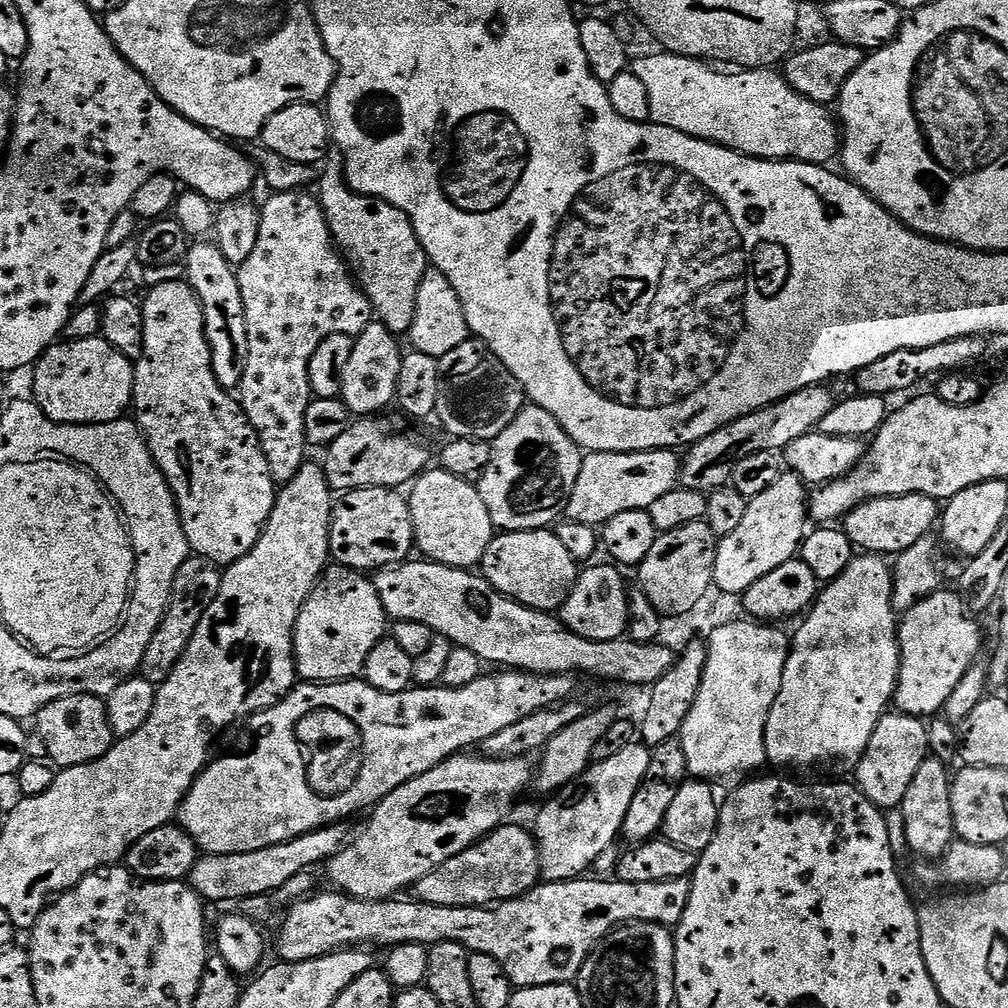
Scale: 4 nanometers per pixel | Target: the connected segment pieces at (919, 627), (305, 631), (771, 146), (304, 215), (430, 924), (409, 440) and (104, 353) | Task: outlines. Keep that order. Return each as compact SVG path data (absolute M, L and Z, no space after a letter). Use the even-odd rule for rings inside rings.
M937 590L903 613L898 624L900 673L896 679L894 704L908 716L929 718L941 711L958 686L962 674L977 663L980 652L980 628L964 616L966 604L955 591Z
M329 566L325 568L324 575L316 583L316 589L308 595L307 602L300 608L300 613L296 619L296 628L292 631L292 652L296 656L296 674L301 681L304 682L319 682L321 684L335 684L341 680L354 680L363 673L364 663L370 654L370 650L374 650L374 646L379 640L385 639L386 625L389 623L388 616L384 613L382 602L378 598L378 590L375 583L371 579L368 580L363 571L355 568L342 568L339 566Z
M665 54L654 58L638 58L631 61L630 70L638 78L642 78L642 83L646 86L646 95L650 98L651 123L670 126L674 130L682 130L682 134L690 134L699 140L709 140L712 144L720 144L724 148L729 148L735 152L741 152L743 156L754 156L757 160L801 160L804 164L823 164L831 165L837 159L838 153L842 147L842 132L838 127L838 120L835 115L832 116L827 107L802 94L798 94L789 86L787 80L779 71L766 68L754 68L751 70L716 70L720 72L711 72L709 65L702 60L693 60L691 56L677 56L675 54Z
M301 190L269 195L269 200L260 208L258 246L254 246L254 254L250 254L246 262L239 264L236 274L244 299L248 331L246 370L242 370L238 399L246 418L250 418L250 426L254 426L258 434L272 481L277 486L291 482L294 474L298 474L306 463L307 456L304 455L310 452L306 438L306 410L314 399L310 386L310 358L314 358L314 350L318 350L330 334L345 332L355 338L374 320L370 302L360 291L360 285L332 239L319 199L310 193Z
M687 876L682 878L674 878L666 882L622 882L615 878L609 880L588 880L589 878L577 878L575 880L563 880L562 882L541 882L535 888L531 888L526 894L522 894L513 900L504 900L495 906L486 908L451 908L450 906L430 906L422 903L421 900L409 898L409 900L400 900L404 898L389 898L387 900L359 900L353 896L345 896L339 890L327 890L328 892L317 891L315 894L309 894L302 900L296 901L283 913L284 921L280 924L280 933L276 936L276 952L281 961L285 964L297 964L298 962L306 962L310 958L322 958L329 956L331 952L341 952L343 948L358 948L361 946L372 946L368 944L377 944L383 950L391 950L397 948L399 944L423 944L431 946L441 944L442 942L458 942L463 948L468 949L469 953L481 952L482 954L490 954L490 958L494 958L494 962L498 962L498 966L502 966L502 970L506 970L506 974L510 978L510 982L516 988L529 988L530 986L550 986L551 984L572 984L577 974L582 970L582 966L586 962L586 958L590 958L590 954L594 950L594 946L598 946L598 942L602 942L602 938L606 938L614 928L619 928L621 924L635 924L636 922L654 922L660 924L664 928L675 929L679 924L682 914L686 910L686 902L690 902L690 890L692 889L691 879Z
M360 418L323 453L322 467L333 493L343 494L359 488L403 489L429 467L428 452L412 436L395 432L384 418Z
M100 336L57 342L31 369L31 399L55 424L105 424L132 408L136 369L133 361Z

